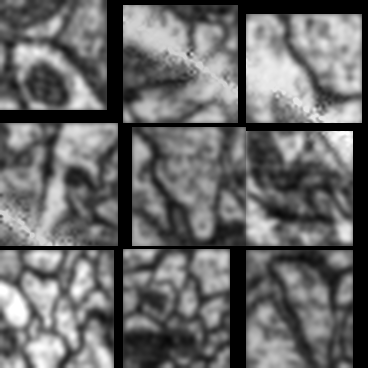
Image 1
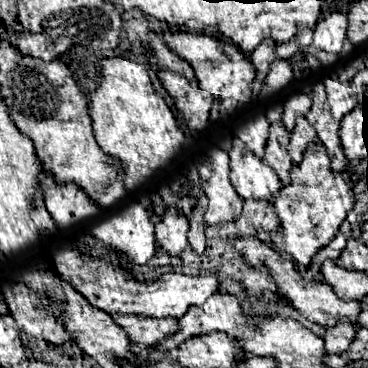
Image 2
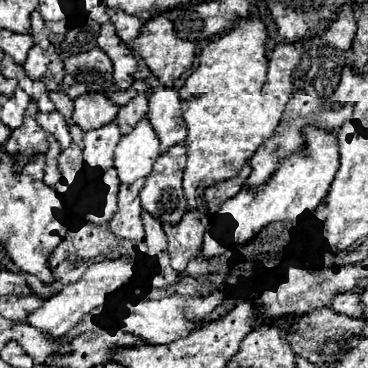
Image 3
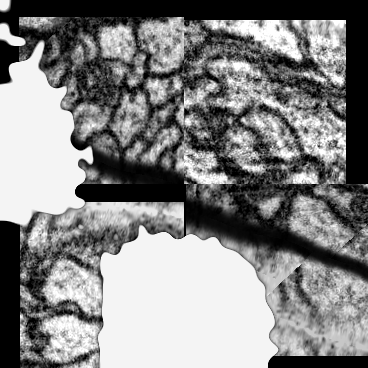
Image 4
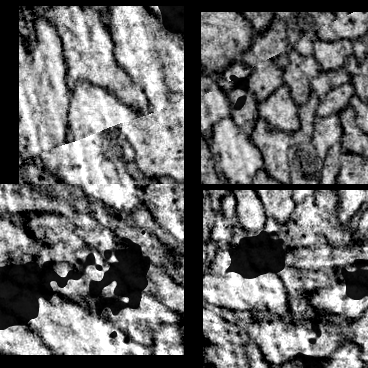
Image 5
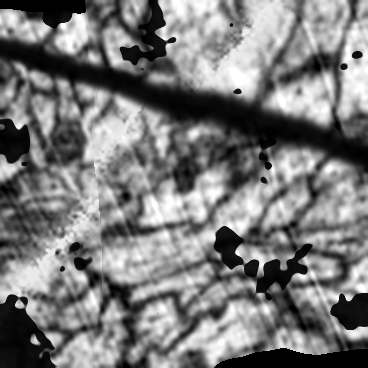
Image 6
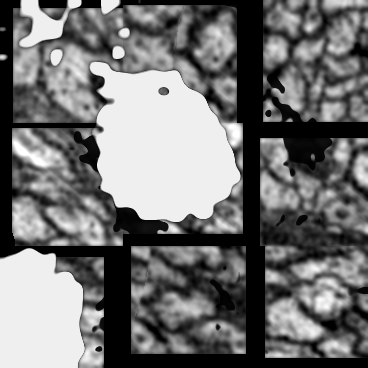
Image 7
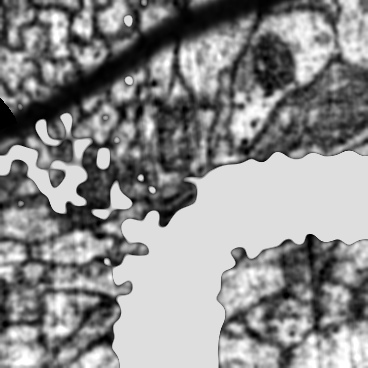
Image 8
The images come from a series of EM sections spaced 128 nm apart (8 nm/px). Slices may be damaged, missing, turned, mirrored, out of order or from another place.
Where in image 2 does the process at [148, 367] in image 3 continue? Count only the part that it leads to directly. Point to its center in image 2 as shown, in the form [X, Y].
[143, 331]

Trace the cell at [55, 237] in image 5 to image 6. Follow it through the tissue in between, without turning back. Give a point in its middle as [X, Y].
[343, 197]

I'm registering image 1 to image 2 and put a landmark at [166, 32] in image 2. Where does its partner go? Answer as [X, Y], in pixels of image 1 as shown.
[250, 257]

